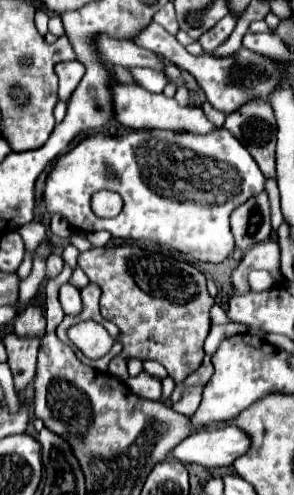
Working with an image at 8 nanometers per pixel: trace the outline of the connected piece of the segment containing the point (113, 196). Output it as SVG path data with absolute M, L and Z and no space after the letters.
M96 192L92 196L92 210L96 212L96 216L112 218L120 214L120 208L122 208L122 200L116 192Z

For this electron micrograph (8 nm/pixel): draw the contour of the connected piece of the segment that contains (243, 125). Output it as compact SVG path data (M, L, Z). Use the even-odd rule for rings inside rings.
M252 100L226 116L224 128L240 140L268 178L276 178L276 118L264 100Z

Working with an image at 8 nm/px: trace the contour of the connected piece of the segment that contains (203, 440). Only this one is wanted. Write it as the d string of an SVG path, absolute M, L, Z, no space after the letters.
M224 426L214 430L202 430L184 438L174 450L172 456L184 464L196 462L206 468L232 466L250 448L248 434L236 426Z

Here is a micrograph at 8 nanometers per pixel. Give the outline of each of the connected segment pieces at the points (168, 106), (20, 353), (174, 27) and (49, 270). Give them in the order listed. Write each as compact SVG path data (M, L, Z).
M114 84L112 96L114 96L116 120L134 130L160 128L160 130L182 130L182 132L192 132L192 134L208 134L208 132L216 130L216 126L210 120L206 120L200 106L182 108L174 98L166 98L164 94L152 94L140 86Z
M14 332L4 336L4 346L8 350L8 366L14 376L14 388L16 392L24 392L28 384L34 380L36 372L36 354L40 340L30 338L30 340L20 340Z
M168 2L162 10L156 12L154 22L158 22L160 26L164 26L170 34L176 34L180 30L178 28L178 22L176 22L176 12L174 12L174 4L172 2Z
M51 254L46 261L46 276L54 278L59 275L64 268L64 261L56 254Z

